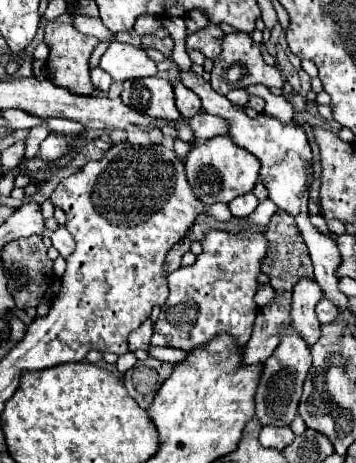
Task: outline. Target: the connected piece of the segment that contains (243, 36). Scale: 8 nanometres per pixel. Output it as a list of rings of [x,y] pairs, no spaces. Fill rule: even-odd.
[[[234,31],[234,33],[224,35],[222,53],[214,59],[214,69],[212,69],[210,83],[212,83],[212,89],[220,95],[226,95],[230,89],[240,89],[240,87],[248,87],[248,85],[256,85],[256,83],[262,83],[268,89],[272,89],[272,87],[280,89],[284,85],[282,75],[278,73],[278,69],[264,63],[260,43],[256,43],[244,31]]]

